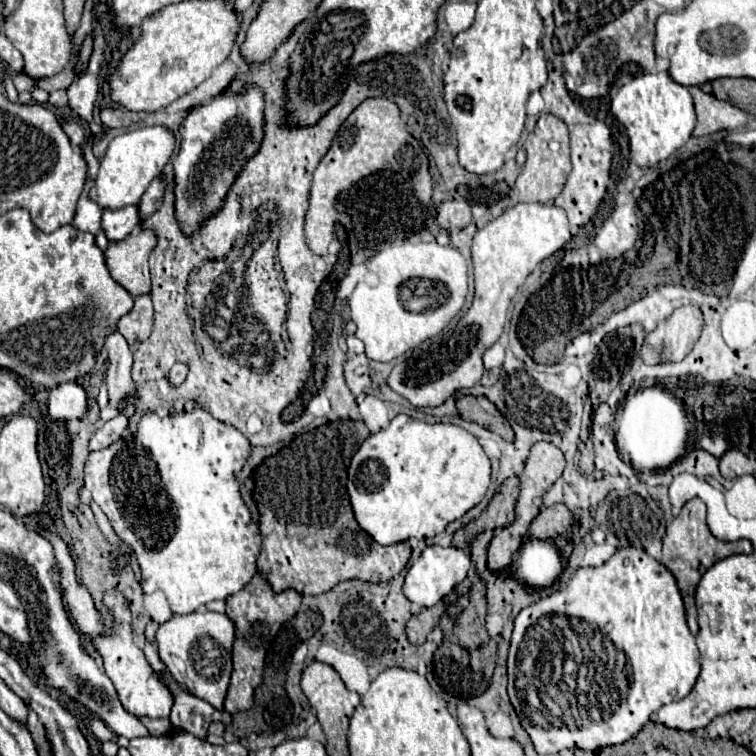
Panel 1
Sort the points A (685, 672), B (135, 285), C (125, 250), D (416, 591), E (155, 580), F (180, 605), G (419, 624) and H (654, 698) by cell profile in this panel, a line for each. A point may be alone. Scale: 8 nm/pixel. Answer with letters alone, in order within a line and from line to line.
A H
B C
D
E F
G

